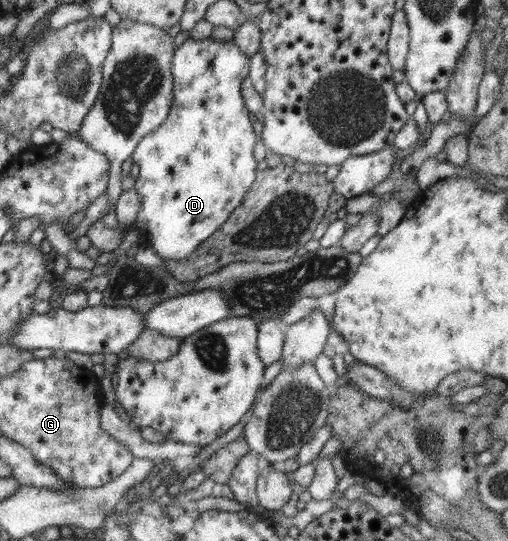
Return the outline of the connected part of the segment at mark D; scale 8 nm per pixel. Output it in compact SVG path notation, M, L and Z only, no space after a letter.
M188 38L173 55L173 103L168 119L157 131L145 135L130 157L139 165L140 171L134 188L142 202L135 225L151 235L149 243L163 260L187 259L205 239L217 231L217 227L229 219L255 181L256 171L261 167L253 157L257 135L253 131L241 93L241 84L249 71L250 59L233 42L220 42L212 38L195 41Z

